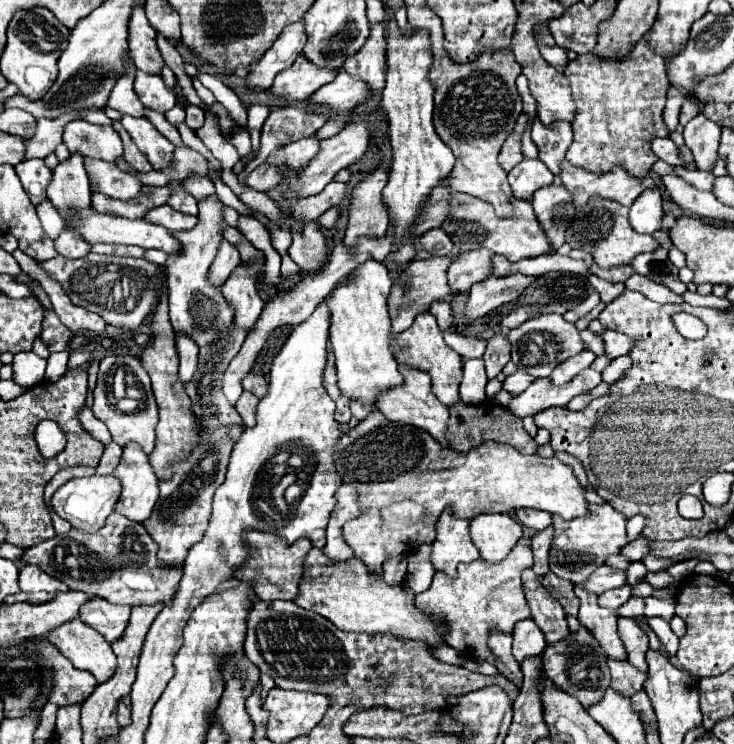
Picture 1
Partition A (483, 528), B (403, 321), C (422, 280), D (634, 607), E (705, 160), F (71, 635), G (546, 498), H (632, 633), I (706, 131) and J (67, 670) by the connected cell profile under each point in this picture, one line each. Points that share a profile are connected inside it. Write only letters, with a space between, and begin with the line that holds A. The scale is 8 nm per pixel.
A
B C
D
E I
F
G
H
J

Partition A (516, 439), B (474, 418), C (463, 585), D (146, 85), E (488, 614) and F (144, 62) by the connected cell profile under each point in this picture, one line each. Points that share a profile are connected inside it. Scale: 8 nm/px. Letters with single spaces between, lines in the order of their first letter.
A B
C E
D
F

